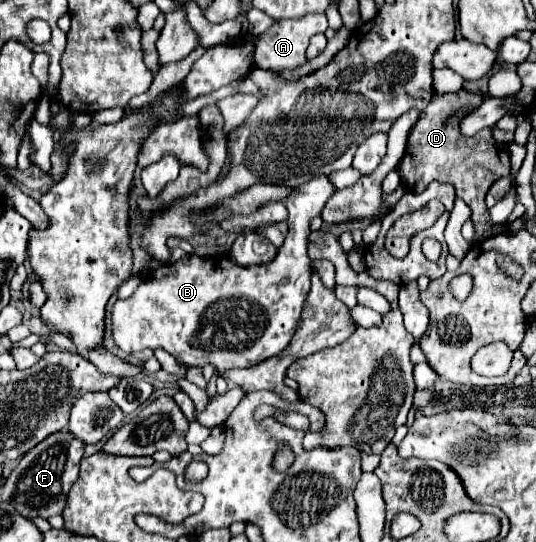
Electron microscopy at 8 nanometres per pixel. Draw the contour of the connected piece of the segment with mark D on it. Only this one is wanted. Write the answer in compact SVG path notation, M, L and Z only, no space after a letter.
M455 92L455 94L435 94L429 102L429 106L421 112L421 118L417 120L417 126L409 130L409 146L405 148L405 154L399 164L399 176L403 186L409 192L423 192L433 180L453 184L457 198L465 200L471 208L471 220L475 226L477 238L489 238L495 224L489 222L489 210L485 206L485 194L489 186L499 180L501 176L509 176L511 164L509 164L509 150L505 144L497 144L497 140L491 134L491 128L481 130L479 134L465 138L459 130L461 118L457 118L459 110L465 110L465 116L475 112L483 104L481 94L471 92Z

